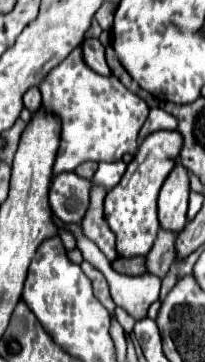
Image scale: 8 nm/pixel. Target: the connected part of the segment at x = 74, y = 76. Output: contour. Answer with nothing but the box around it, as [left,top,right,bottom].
[39,46,149,174]

